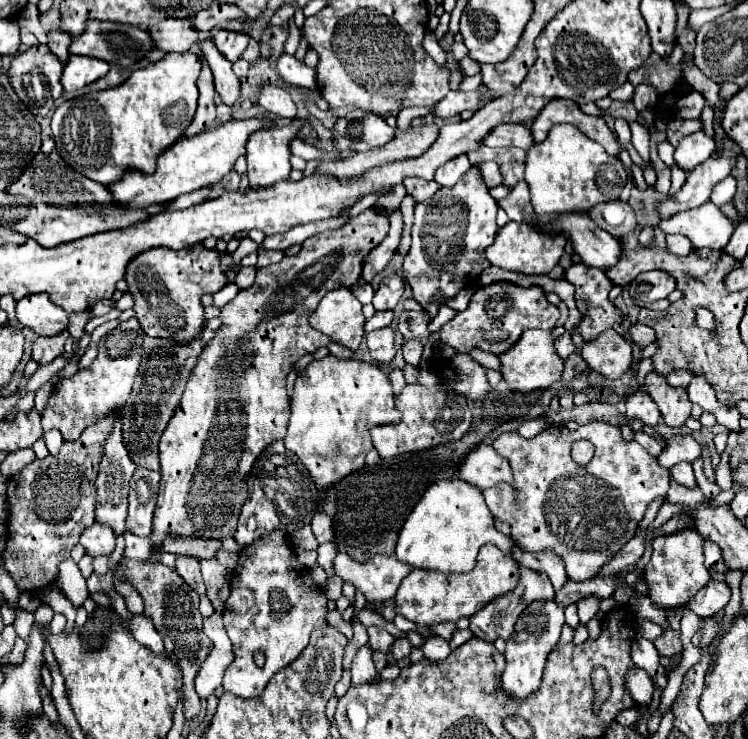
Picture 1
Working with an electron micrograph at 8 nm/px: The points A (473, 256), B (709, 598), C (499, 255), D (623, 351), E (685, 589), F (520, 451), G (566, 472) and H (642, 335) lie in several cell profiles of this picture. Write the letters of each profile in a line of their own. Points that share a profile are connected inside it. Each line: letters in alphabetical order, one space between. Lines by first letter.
A
B
C
D
E
F G
H

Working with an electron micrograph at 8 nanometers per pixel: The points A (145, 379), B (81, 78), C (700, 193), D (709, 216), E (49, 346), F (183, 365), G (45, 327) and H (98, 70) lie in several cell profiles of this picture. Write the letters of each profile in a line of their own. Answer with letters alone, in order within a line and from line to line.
A F
B H
C
D
E
G

